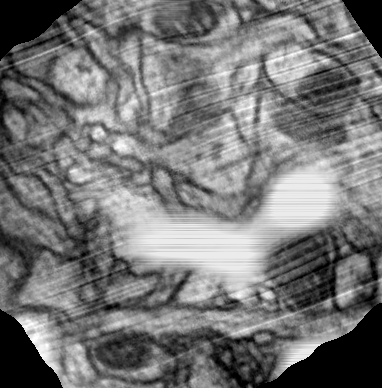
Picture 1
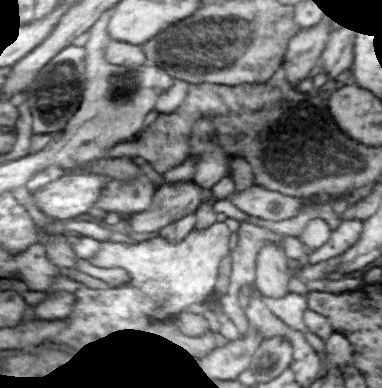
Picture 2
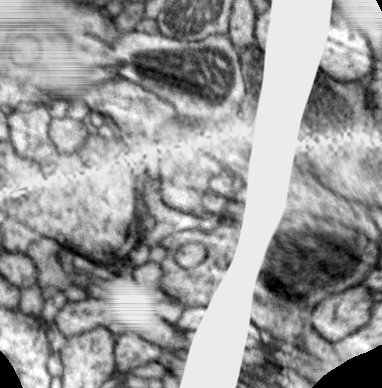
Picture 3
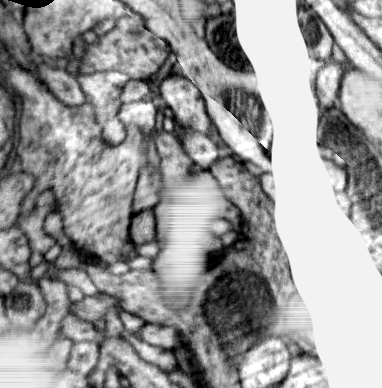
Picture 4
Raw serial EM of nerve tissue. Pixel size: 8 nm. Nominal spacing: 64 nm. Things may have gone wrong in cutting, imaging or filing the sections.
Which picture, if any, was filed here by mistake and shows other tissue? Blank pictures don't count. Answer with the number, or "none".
none

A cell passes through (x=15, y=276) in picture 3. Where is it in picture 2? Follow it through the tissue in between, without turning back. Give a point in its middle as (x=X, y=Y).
(x=225, y=363)

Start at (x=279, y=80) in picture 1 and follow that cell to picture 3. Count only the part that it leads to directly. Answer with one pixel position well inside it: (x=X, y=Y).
(x=342, y=50)

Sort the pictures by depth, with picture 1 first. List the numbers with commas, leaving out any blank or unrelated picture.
1, 2, 4, 3

